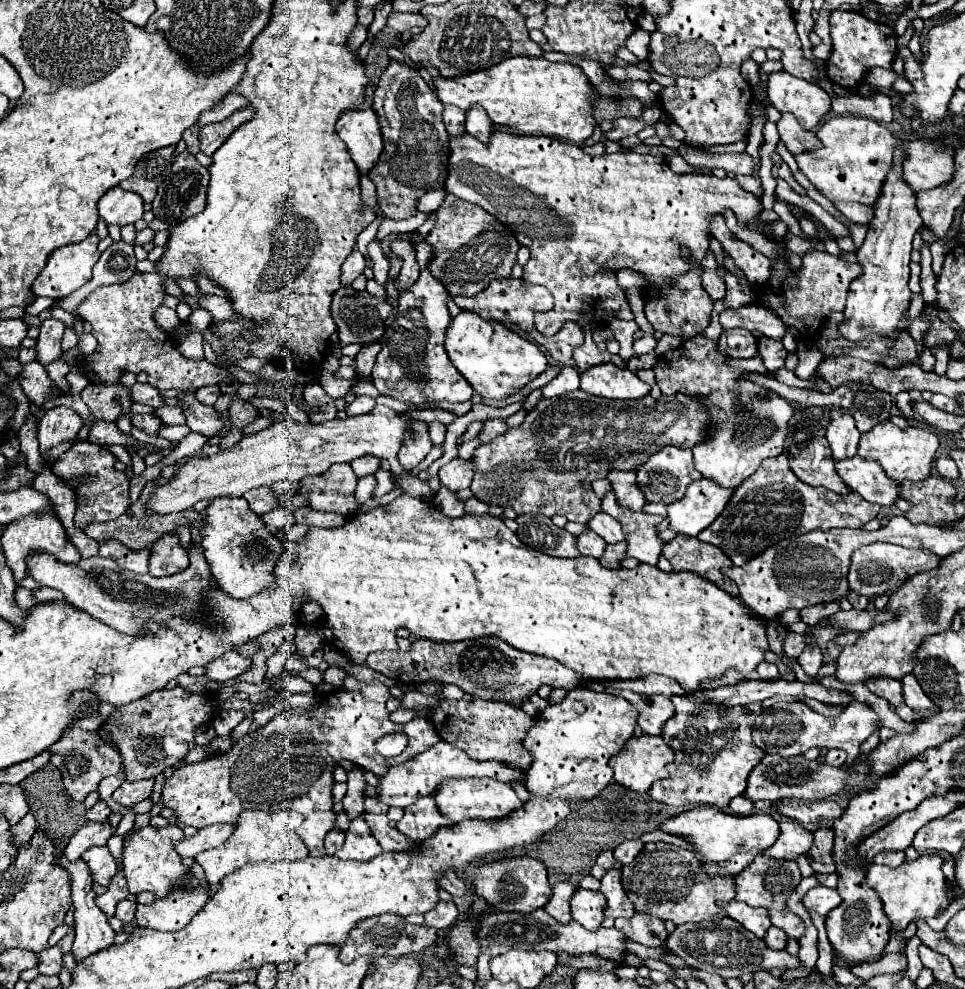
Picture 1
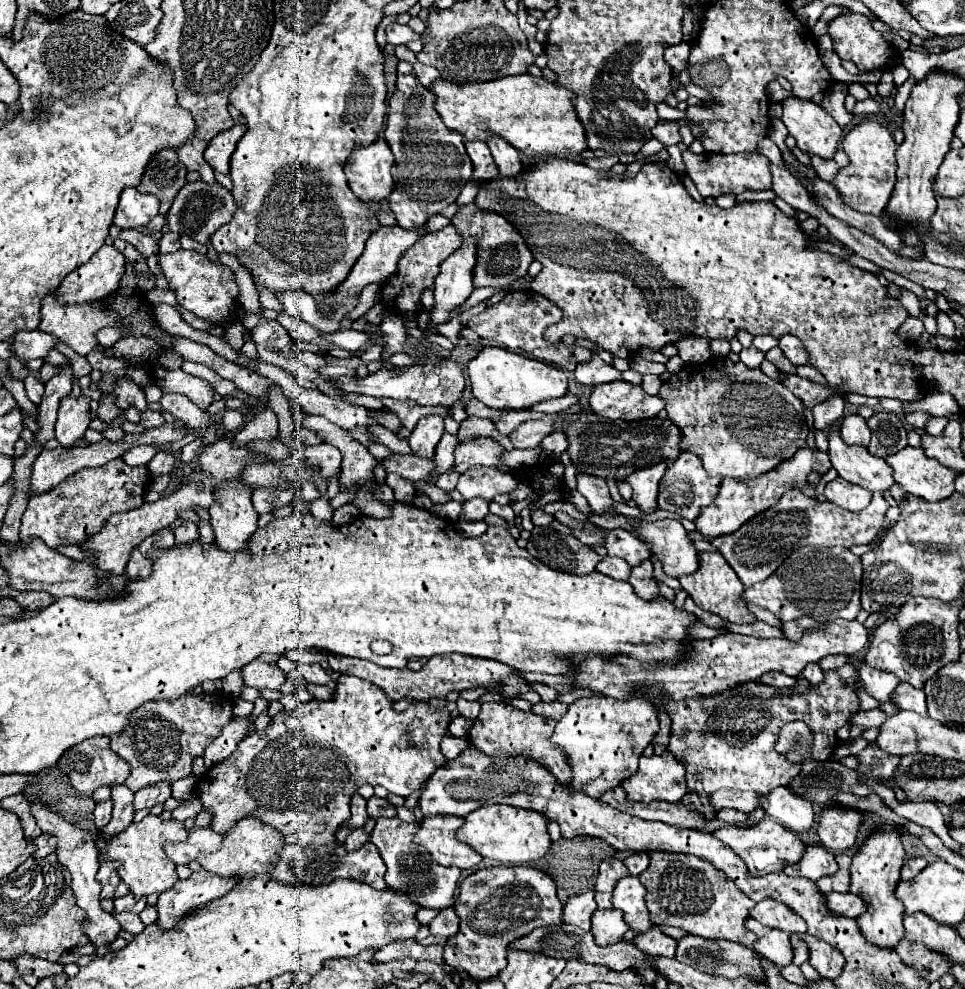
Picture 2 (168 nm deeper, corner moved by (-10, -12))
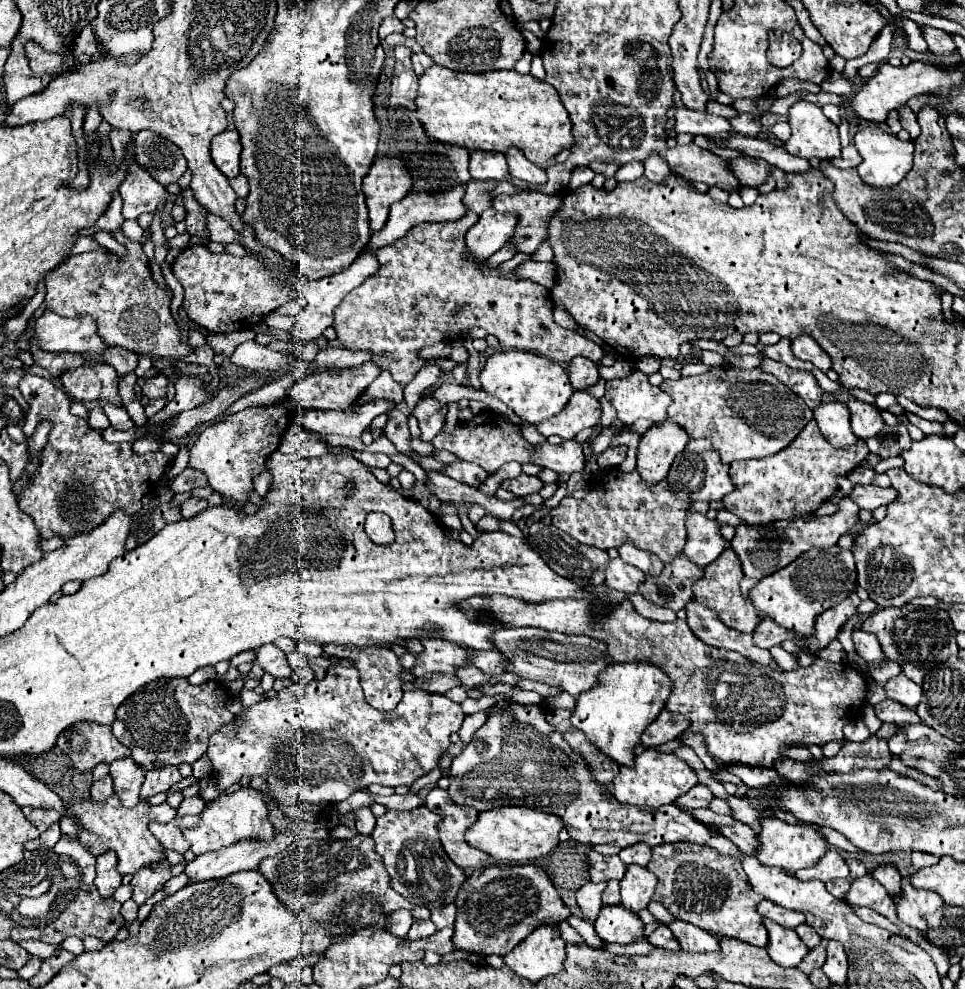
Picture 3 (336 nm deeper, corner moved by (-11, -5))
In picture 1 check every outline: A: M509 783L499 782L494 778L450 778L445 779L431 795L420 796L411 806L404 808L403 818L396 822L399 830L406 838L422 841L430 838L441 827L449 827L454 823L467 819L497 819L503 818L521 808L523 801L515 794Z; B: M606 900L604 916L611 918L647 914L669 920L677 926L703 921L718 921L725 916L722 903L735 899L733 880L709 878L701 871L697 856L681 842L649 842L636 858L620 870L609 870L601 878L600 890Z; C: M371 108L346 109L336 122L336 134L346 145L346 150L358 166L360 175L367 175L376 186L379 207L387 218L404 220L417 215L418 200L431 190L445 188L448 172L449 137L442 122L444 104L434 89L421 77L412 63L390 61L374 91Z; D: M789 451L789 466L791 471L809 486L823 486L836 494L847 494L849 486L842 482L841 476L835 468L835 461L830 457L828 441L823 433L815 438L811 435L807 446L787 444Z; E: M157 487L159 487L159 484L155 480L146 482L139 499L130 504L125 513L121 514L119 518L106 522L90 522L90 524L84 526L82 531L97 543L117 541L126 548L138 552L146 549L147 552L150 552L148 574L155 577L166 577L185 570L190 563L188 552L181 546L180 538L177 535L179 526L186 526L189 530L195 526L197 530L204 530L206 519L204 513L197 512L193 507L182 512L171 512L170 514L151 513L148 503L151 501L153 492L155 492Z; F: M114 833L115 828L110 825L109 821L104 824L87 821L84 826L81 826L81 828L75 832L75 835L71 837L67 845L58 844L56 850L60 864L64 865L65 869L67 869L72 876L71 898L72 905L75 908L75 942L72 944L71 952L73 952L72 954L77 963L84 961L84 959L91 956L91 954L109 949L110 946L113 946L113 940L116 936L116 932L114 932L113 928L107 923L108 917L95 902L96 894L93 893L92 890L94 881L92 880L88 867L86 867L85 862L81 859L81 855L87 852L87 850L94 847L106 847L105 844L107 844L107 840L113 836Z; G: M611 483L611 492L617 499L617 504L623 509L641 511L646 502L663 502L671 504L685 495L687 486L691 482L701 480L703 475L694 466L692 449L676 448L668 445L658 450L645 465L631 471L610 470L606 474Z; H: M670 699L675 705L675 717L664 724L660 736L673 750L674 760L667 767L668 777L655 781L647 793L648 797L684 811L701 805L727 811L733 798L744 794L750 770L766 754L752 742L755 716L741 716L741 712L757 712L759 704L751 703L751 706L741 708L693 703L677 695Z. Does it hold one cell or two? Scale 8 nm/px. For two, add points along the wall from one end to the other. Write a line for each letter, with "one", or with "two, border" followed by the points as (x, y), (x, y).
A: two, border (429, 795), (434, 800), (438, 809), (452, 824)
B: two, border (620, 870), (622, 889), (636, 912)
C: two, border (372, 106), (380, 125), (382, 149), (376, 162), (367, 174)
D: one
E: two, border (176, 535), (172, 534), (161, 537), (150, 552)
F: two, border (66, 845), (63, 849), (63, 856), (68, 861), (80, 859)
G: two, border (636, 469), (636, 485), (646, 501)
H: one

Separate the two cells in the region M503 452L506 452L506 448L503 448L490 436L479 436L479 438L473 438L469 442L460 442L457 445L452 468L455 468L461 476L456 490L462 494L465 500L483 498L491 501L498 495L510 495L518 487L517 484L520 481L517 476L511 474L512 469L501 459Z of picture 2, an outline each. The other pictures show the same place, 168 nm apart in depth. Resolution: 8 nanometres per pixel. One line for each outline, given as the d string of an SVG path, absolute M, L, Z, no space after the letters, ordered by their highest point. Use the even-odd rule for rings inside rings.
M479 436L457 445L452 468L459 474L466 473L473 466L487 466L490 469L500 470L500 473L511 473L512 469L501 459L503 452L506 452L506 448L499 442L490 436Z
M473 466L460 476L456 490L465 500L483 498L491 501L498 495L510 495L520 482L511 473L500 473L487 466Z

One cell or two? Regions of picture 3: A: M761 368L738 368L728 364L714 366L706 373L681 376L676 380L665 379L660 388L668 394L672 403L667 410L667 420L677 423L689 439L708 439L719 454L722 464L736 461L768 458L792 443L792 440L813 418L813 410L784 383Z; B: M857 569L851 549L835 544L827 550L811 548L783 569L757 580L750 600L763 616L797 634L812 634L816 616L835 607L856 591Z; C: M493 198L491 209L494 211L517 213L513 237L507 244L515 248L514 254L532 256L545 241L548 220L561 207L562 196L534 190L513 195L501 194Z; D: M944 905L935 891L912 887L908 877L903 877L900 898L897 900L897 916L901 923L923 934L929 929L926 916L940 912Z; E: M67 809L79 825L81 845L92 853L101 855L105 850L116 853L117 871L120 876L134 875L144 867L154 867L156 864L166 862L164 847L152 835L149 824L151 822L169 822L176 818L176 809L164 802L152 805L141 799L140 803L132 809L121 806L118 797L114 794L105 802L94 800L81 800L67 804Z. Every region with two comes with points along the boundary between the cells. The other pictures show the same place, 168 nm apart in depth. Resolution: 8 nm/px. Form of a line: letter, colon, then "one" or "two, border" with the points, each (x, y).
A: one
B: one
C: one
D: one
E: one

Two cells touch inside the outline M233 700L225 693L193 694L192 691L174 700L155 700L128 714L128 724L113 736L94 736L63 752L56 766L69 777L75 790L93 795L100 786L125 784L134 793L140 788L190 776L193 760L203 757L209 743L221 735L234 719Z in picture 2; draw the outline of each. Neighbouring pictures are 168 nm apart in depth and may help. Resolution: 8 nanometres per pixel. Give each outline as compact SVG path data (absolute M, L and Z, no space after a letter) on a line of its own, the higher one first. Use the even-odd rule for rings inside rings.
M192 691L174 700L155 700L128 714L128 724L123 731L110 736L110 748L130 765L130 773L125 786L134 793L140 788L190 776L193 760L203 757L209 743L221 735L234 719L233 700L225 693L193 694Z
M94 736L72 746L66 752L63 752L56 766L59 766L64 774L69 777L75 790L85 795L93 795L95 790L103 785L111 787L116 784L123 784L130 773L130 765L114 750L111 750L110 737L106 736Z

